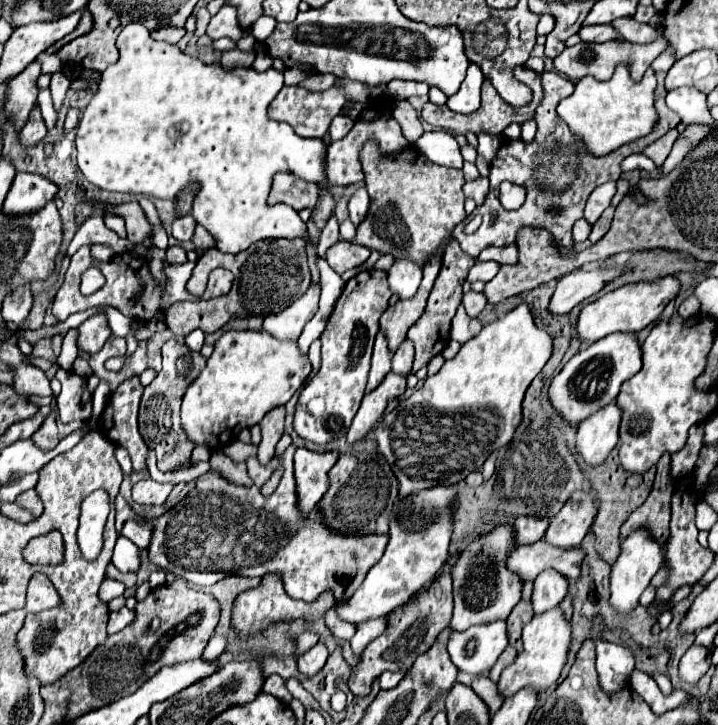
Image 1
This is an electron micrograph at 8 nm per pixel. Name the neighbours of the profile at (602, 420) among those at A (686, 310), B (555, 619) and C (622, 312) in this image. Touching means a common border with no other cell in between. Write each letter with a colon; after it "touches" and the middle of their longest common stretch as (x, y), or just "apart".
A: apart
B: apart
C: apart

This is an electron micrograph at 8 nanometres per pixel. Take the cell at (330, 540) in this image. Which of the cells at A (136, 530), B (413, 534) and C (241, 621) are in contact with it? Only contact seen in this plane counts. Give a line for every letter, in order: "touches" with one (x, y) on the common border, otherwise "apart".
A: touches (150, 534)
B: touches (368, 571)
C: touches (284, 589)

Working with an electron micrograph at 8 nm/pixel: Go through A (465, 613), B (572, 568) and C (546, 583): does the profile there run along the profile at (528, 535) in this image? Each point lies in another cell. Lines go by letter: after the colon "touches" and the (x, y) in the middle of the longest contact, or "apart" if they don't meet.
A: touches (515, 533)
B: touches (530, 543)
C: apart

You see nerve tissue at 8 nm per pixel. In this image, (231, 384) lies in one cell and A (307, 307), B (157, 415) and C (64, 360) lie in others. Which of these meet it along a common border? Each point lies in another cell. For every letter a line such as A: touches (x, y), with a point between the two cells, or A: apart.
A: touches (276, 337)
B: touches (186, 391)
C: apart

